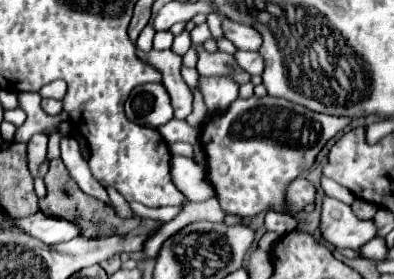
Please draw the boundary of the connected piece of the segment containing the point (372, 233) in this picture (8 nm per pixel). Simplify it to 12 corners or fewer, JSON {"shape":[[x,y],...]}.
{"shape":[[324,198],[322,240],[362,248],[376,224],[360,220],[336,198]]}

